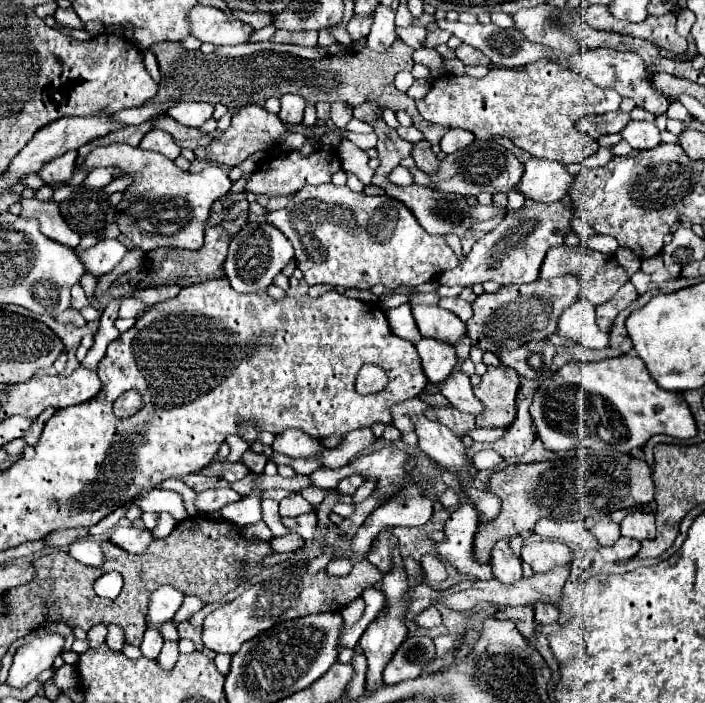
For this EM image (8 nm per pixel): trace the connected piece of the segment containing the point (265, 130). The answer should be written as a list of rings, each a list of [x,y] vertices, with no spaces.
[[[248,104],[239,109],[237,114],[233,114],[233,120],[231,120],[231,126],[223,132],[221,138],[213,140],[207,150],[211,154],[211,158],[219,164],[227,164],[227,166],[239,166],[245,158],[249,158],[253,152],[259,152],[259,150],[267,150],[271,146],[277,144],[279,136],[283,136],[287,130],[283,126],[283,122],[275,116],[275,114],[269,114],[265,108],[257,104]]]

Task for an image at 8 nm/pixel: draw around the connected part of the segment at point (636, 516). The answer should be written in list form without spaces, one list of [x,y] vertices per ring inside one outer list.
[[[633,512],[621,520],[621,536],[635,540],[651,540],[655,536],[655,514],[651,512]]]

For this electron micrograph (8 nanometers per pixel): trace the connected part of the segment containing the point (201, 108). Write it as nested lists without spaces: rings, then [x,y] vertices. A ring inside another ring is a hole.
[[[177,102],[175,108],[171,108],[167,114],[185,126],[199,128],[205,120],[213,116],[213,108],[215,106],[209,102]]]

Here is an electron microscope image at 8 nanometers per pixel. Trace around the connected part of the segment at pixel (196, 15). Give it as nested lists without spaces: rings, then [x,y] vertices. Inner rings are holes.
[[[197,4],[197,8],[191,8],[187,14],[187,20],[191,24],[191,36],[215,46],[237,46],[247,42],[253,32],[251,26],[241,24],[237,18],[229,18],[211,6]]]

